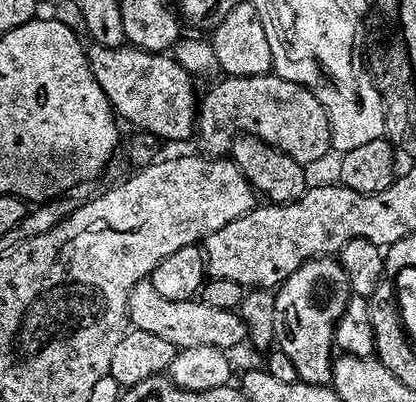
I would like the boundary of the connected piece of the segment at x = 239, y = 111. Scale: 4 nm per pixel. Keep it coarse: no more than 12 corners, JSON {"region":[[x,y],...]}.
{"region":[[275,73],[222,77],[195,142],[230,153],[256,134],[306,164],[332,147],[328,112]]}

